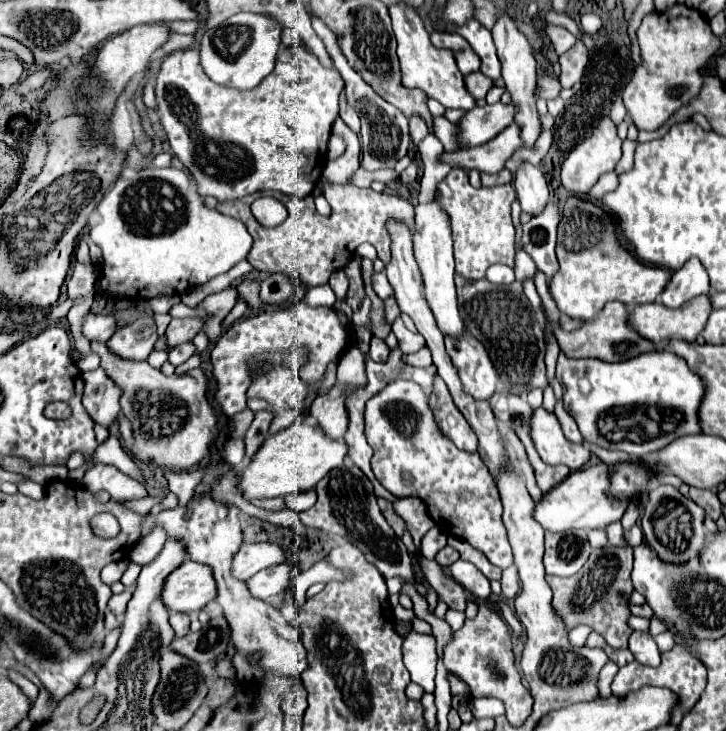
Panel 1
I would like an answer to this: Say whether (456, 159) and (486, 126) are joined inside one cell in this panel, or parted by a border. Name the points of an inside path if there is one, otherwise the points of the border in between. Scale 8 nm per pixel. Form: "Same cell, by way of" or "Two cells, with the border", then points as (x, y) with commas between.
Two cells, with the border (462, 149), (489, 142), (490, 139), (495, 138), (499, 132), (502, 132), (514, 121)

